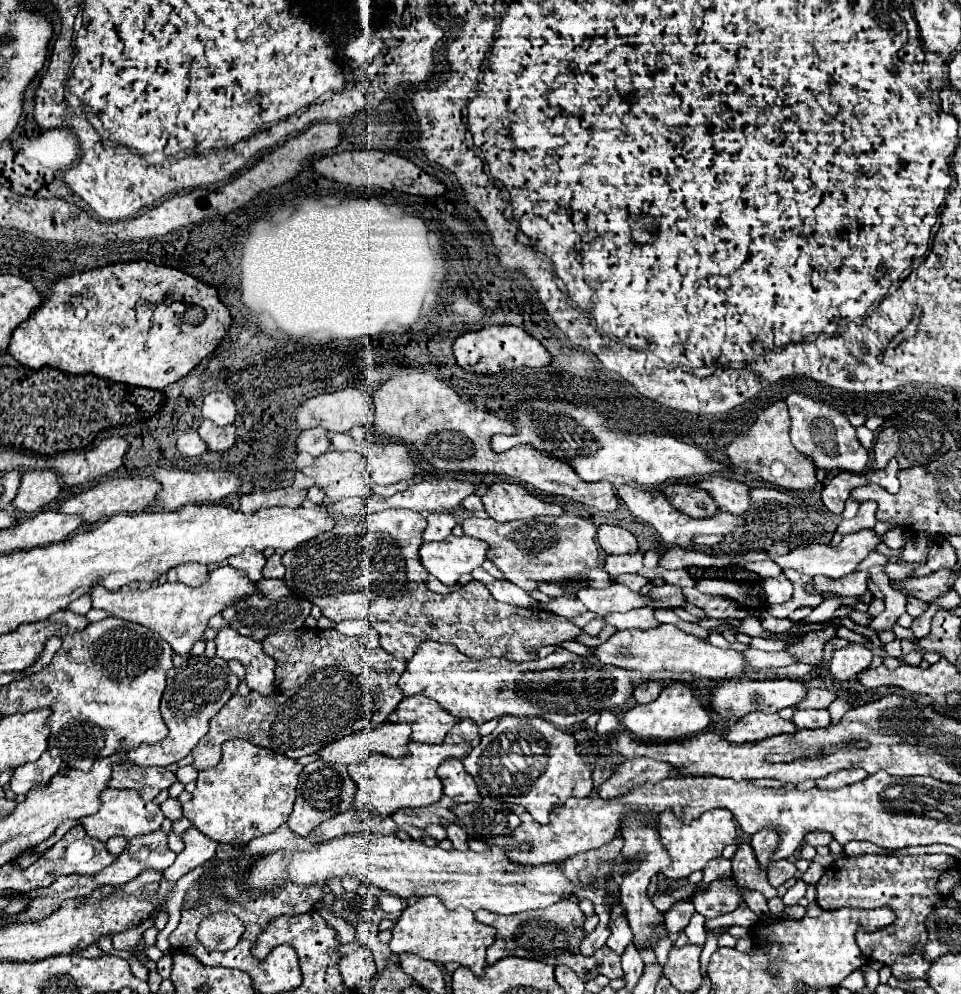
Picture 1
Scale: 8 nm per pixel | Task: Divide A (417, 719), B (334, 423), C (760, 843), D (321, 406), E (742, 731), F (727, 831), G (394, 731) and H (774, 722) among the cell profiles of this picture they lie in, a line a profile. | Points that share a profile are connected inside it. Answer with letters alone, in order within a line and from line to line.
A
B D
C
E H
F
G

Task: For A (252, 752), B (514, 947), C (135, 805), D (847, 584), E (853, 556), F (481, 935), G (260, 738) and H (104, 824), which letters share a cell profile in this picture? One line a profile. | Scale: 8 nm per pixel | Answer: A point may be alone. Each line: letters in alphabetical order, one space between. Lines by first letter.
A
B
C H
D
E
F
G

